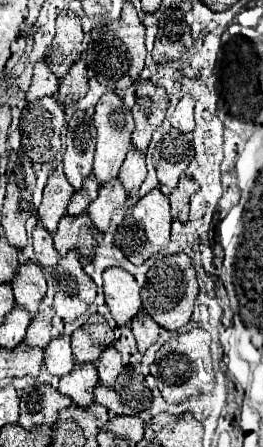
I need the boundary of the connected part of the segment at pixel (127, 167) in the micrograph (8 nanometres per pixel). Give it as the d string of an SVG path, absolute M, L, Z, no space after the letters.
M129 150L127 152L127 158L121 166L121 172L119 172L119 180L123 182L123 188L127 190L129 196L137 194L143 180L145 180L145 154L137 152L137 150Z

